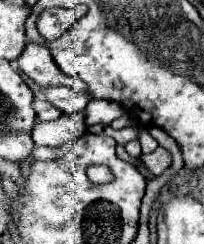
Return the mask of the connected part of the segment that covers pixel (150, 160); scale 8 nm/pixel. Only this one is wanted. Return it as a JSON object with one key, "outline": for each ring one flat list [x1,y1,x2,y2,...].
{"outline":[[158,147,154,153,142,155,142,161,144,161,144,165,148,167,148,171,150,171,152,175,162,175,162,173,170,167,172,155,170,155,164,147]]}

